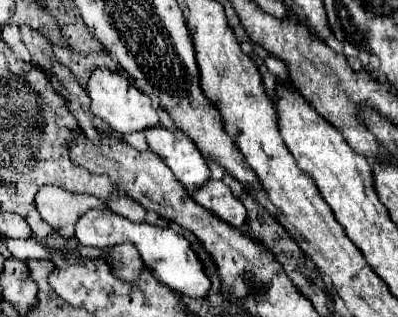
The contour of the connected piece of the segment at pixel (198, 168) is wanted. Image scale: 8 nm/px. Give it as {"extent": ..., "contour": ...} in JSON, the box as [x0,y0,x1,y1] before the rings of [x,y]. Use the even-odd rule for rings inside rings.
{"extent":[145,127,209,189],"contour":[[[153,127],[145,131],[149,149],[157,153],[165,165],[173,171],[179,183],[187,189],[199,189],[209,181],[209,167],[195,143],[181,131]]]}

